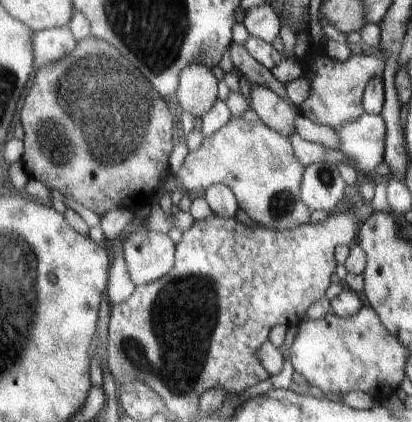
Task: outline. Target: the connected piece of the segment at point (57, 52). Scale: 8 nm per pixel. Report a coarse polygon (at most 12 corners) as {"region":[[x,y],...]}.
{"region":[[69,25],[35,32],[37,69],[78,44]]}

